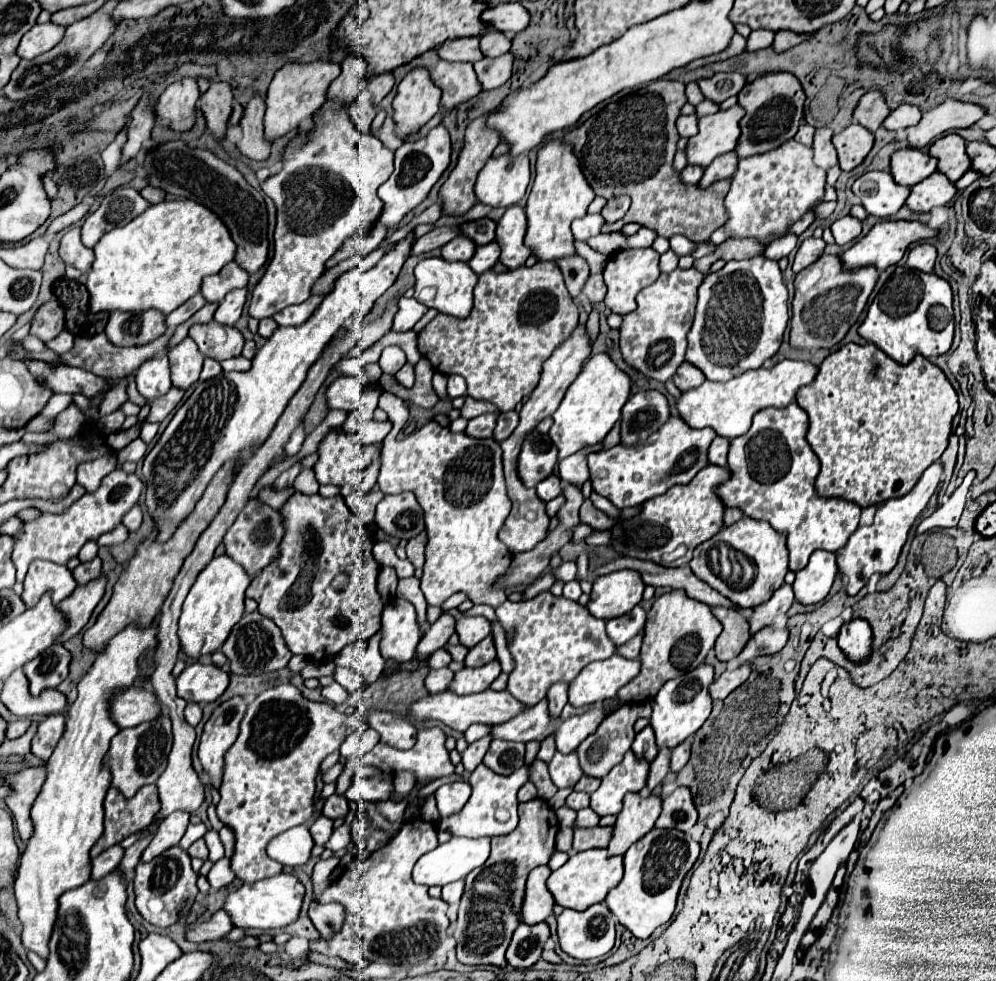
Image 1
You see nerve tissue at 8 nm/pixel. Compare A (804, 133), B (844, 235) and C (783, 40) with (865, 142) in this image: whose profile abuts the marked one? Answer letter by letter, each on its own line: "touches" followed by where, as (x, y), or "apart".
A: apart
B: apart
C: apart

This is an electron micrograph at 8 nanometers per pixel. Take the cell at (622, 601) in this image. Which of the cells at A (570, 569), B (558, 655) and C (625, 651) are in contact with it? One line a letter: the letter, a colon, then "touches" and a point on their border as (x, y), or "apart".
A: apart
B: touches (593, 616)
C: apart

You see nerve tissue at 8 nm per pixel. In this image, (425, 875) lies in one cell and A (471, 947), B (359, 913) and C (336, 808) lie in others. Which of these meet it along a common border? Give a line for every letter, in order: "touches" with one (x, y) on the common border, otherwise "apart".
A: touches (483, 862)
B: touches (414, 865)
C: apart

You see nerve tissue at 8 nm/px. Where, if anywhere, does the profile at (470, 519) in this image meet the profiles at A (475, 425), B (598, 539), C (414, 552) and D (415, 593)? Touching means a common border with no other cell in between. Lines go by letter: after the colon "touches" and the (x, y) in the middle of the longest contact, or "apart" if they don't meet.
A: touches (476, 438)
B: apart
C: touches (424, 547)
D: touches (422, 592)

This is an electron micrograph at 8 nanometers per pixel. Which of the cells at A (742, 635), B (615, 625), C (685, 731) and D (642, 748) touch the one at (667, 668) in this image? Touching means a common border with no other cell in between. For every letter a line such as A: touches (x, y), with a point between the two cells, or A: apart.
A: touches (720, 624)
B: touches (645, 621)
C: touches (675, 678)
D: apart

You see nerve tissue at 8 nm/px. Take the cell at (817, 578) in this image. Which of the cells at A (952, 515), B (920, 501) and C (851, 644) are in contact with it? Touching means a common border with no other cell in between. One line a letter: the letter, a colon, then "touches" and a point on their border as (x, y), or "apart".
A: apart
B: touches (835, 561)
C: apart

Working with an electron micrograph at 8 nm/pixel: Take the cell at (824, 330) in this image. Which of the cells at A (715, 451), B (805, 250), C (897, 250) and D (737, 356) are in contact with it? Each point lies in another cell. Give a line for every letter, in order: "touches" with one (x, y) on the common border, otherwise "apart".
A: apart
B: touches (811, 264)
C: touches (859, 266)
D: touches (790, 314)

